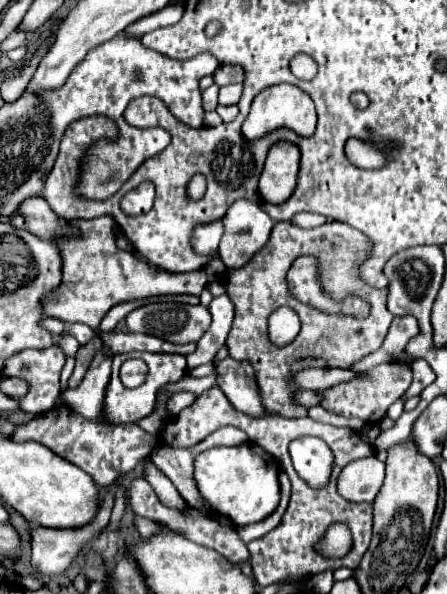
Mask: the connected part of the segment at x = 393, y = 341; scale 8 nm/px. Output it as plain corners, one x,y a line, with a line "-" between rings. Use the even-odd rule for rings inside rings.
406,316
406,318
394,318
392,320
392,326
384,338
384,344
368,354
364,360
360,360
356,366
352,366
352,370
356,372
366,372
378,364
384,364
384,362
394,362
406,348
406,344
418,336
420,328
418,328
418,322
414,320
414,316

